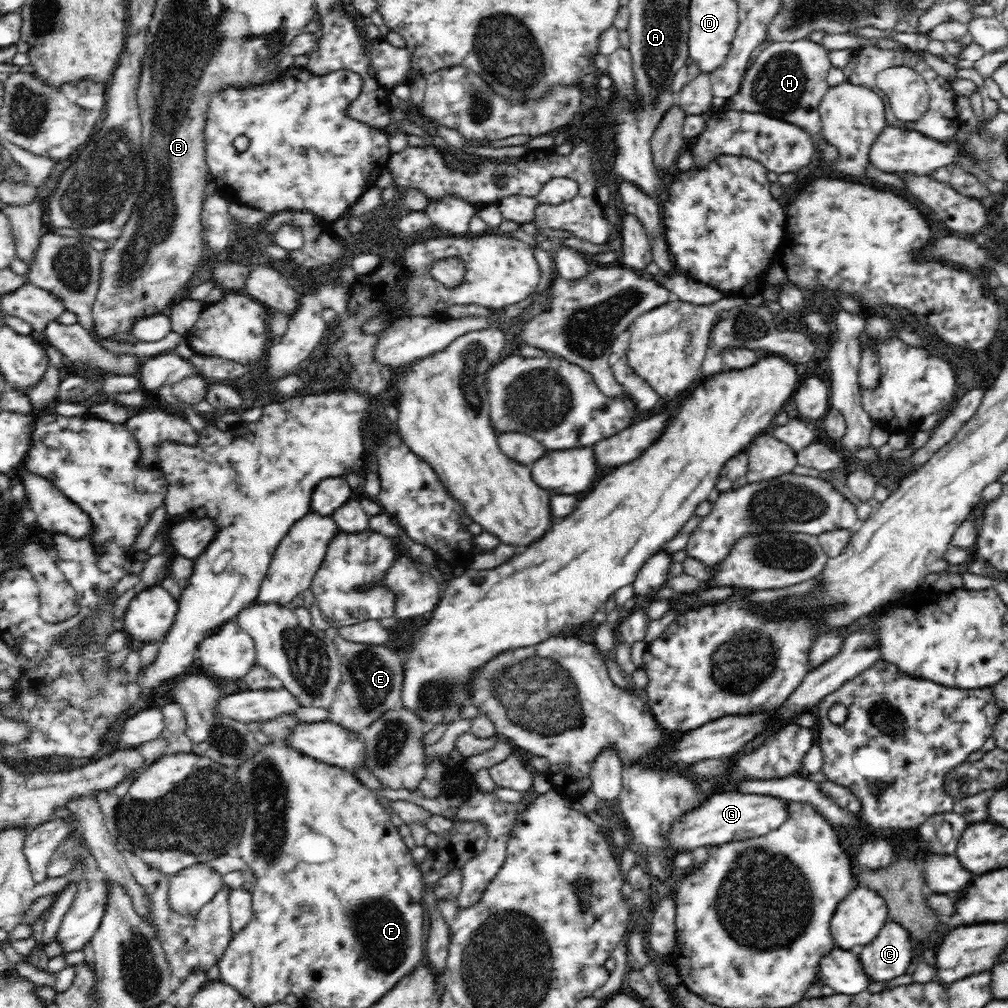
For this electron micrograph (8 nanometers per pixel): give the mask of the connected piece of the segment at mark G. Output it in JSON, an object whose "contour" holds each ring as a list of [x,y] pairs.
{"contour":[[[726,791],[707,795],[700,808],[690,812],[679,821],[670,834],[672,846],[678,852],[692,851],[701,846],[715,847],[716,845],[746,838],[766,837],[773,831],[778,831],[791,816],[792,802],[779,796]]]}

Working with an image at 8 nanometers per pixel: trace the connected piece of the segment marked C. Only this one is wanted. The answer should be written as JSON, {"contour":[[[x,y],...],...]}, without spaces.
{"contour":[[[888,920],[870,944],[859,948],[859,957],[870,979],[878,982],[904,976],[916,956],[911,932]]]}

